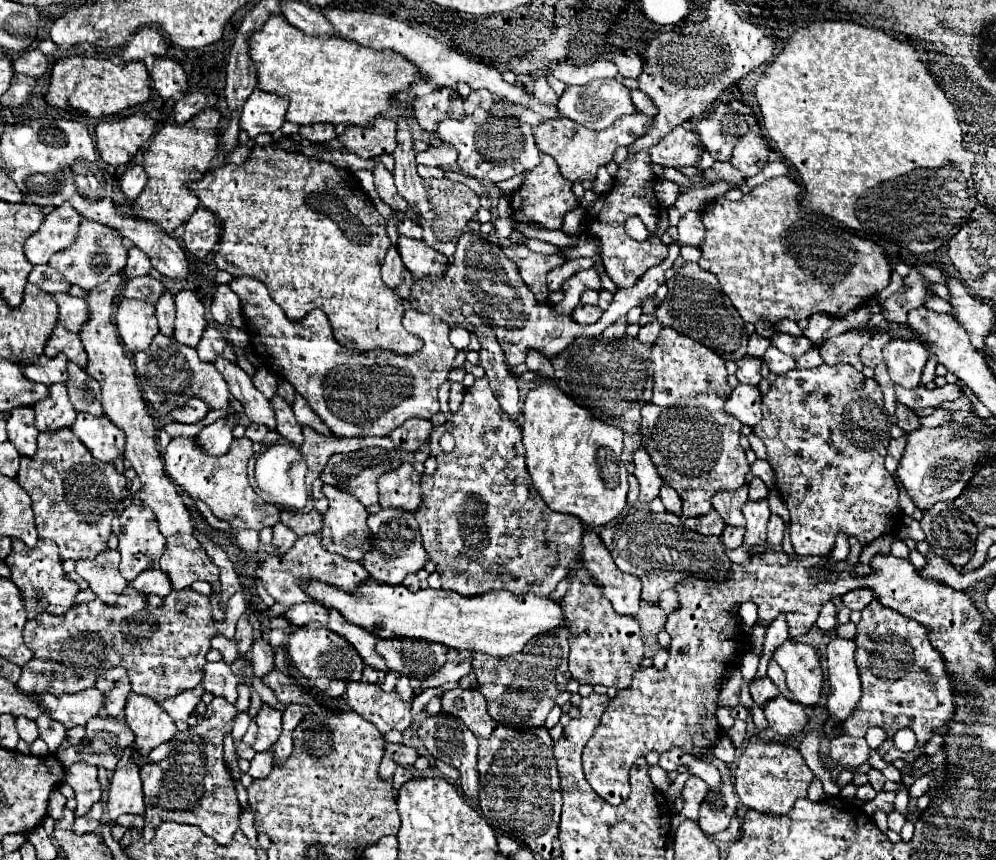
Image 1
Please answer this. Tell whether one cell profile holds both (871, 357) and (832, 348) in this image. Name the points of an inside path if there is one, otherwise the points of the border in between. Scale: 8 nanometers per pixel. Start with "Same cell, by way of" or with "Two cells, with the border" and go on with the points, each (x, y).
Two cells, with the border (865, 367), (861, 361), (860, 352), (866, 345), (866, 342), (871, 340), (872, 333)

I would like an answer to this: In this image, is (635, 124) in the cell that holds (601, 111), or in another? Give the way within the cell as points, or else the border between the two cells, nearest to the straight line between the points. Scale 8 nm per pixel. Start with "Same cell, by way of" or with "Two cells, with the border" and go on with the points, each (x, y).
Two cells, with the border (562, 118), (577, 121), (583, 127), (593, 131), (602, 131), (613, 125), (619, 117), (638, 112)

